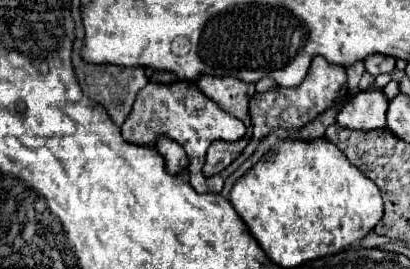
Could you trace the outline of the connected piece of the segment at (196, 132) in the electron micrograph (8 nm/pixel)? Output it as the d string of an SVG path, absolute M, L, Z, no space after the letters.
M177 80L173 84L149 82L137 94L133 110L131 110L129 118L125 120L125 124L121 126L123 140L129 144L153 148L153 138L159 138L161 134L167 136L169 140L179 142L185 148L189 162L191 162L189 164L191 186L199 194L209 194L209 192L219 194L223 190L225 178L231 174L231 168L229 168L213 178L203 176L201 168L203 168L207 148L217 139L234 143L244 136L245 131L245 125L241 120L221 110L215 102L197 88L195 82L189 82L189 80Z

